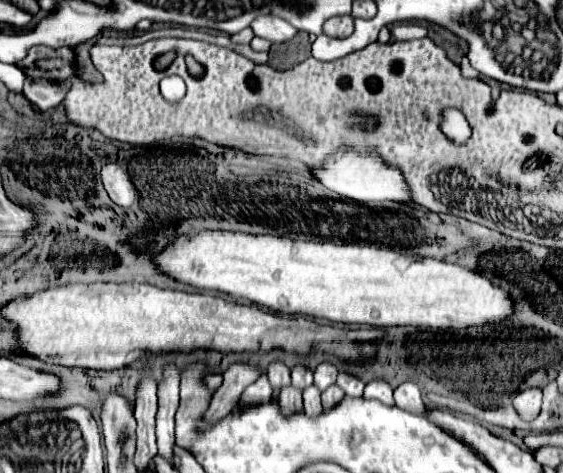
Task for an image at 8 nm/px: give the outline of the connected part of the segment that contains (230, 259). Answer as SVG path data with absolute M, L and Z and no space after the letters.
M199 232L193 238L177 238L175 244L167 246L159 258L155 258L155 264L171 278L191 284L195 288L205 288L205 290L219 290L219 292L227 292L235 298L247 298L255 304L267 306L271 310L283 312L283 314L305 314L305 316L313 316L313 318L323 318L329 322L337 322L337 324L367 324L367 326L415 326L415 328L435 328L435 330L463 330L463 328L471 328L471 326L485 326L485 324L501 324L507 322L511 318L511 314L515 312L515 304L511 300L511 296L507 294L507 290L503 290L501 286L495 286L489 278L485 278L479 270L471 270L465 266L457 266L457 264L449 264L443 260L433 260L433 258L421 258L415 256L413 252L399 252L397 248L375 248L369 246L365 242L353 242L353 244L329 244L329 242L317 242L317 240L289 240L289 238L279 238L279 236L253 236L253 234L243 234L243 232Z

